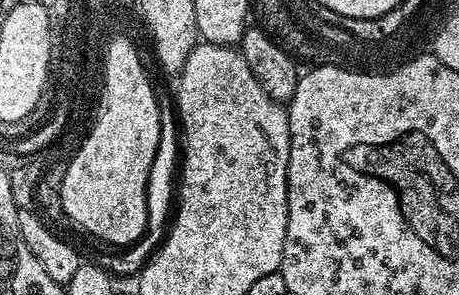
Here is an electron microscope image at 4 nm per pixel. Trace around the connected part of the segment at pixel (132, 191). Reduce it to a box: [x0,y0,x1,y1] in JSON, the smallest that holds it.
[62,38,161,249]

